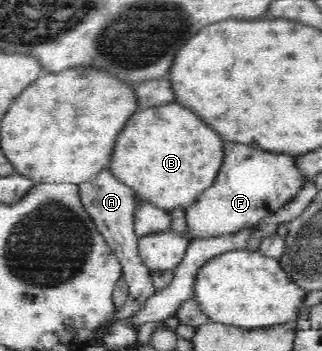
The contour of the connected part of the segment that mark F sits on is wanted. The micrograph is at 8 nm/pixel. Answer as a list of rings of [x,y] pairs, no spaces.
[[[227,142],[227,162],[224,161],[214,186],[184,208],[189,238],[211,239],[250,229],[257,221],[287,204],[287,200],[305,186],[293,160],[295,158],[263,154],[253,146]]]

